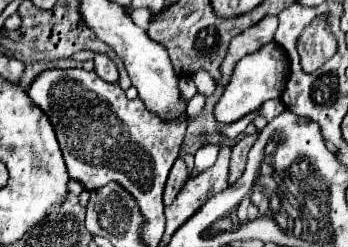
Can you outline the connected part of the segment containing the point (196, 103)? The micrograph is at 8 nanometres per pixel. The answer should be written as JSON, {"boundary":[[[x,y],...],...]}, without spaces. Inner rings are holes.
{"boundary":[[[197,93],[194,97],[187,101],[186,112],[188,118],[192,118],[192,116],[196,116],[204,107],[206,101],[206,97]]]}

